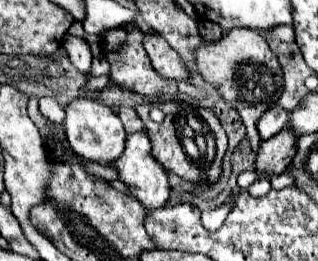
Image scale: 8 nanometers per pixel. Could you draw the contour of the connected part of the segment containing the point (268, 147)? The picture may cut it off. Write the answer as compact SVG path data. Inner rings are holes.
M290 125L284 127L278 135L270 137L268 141L262 141L262 147L258 151L256 169L266 171L268 175L284 173L286 167L292 163L296 153L296 141L294 133L290 133Z

